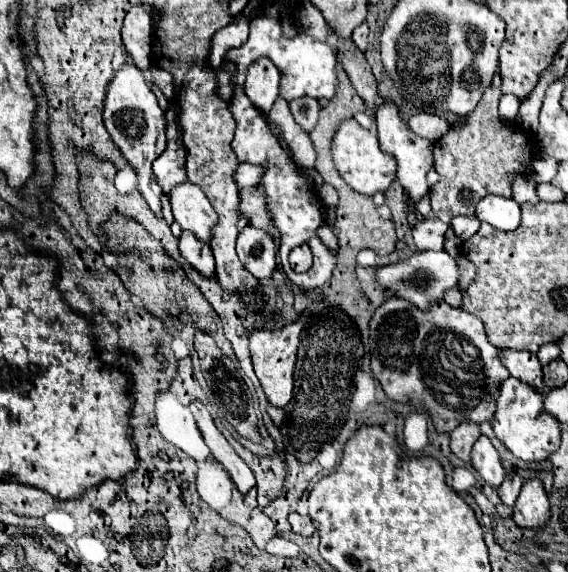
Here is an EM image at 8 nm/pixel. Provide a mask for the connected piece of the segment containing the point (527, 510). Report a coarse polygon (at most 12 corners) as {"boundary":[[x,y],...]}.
{"boundary":[[538,479],[524,481],[512,519],[518,527],[544,529],[548,495]]}

